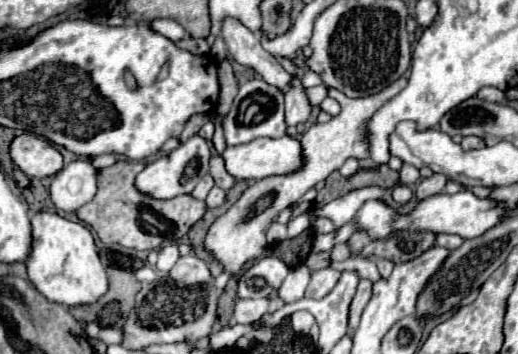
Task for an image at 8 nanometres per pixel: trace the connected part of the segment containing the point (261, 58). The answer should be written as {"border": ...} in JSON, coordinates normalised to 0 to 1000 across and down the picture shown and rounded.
{"border":[[[436,56],[436,68],[429,73],[429,107],[440,147],[459,181],[494,198],[521,243],[533,243],[548,266],[560,254],[564,215],[529,169],[525,153],[506,136],[490,90],[483,90],[459,56]]]}

